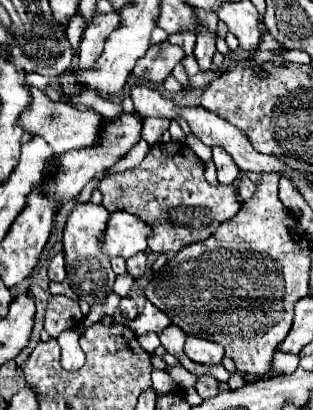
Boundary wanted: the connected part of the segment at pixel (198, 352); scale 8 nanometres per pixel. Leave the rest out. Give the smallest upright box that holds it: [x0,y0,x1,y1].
[184,336,224,364]

